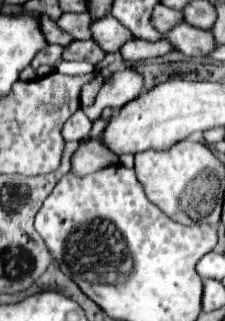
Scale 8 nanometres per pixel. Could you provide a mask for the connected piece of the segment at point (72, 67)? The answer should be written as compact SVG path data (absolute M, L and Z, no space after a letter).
M60 62L56 72L68 74L68 76L82 76L82 74L94 72L94 66L88 62Z

